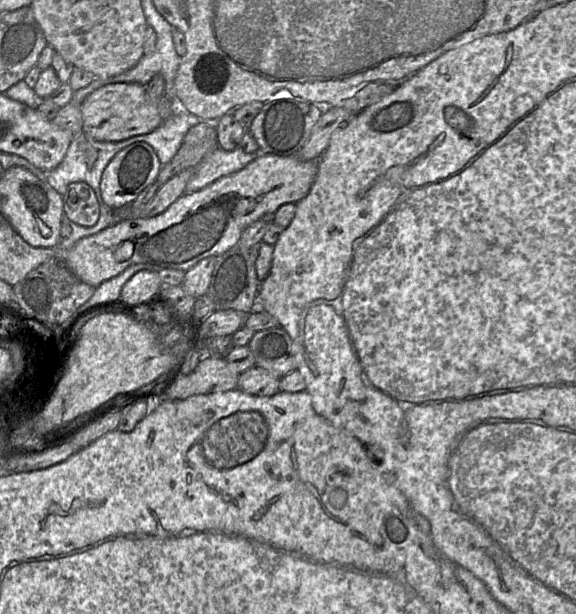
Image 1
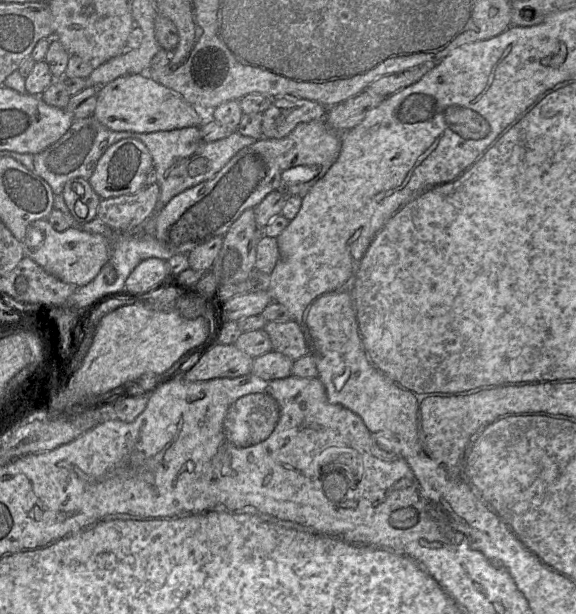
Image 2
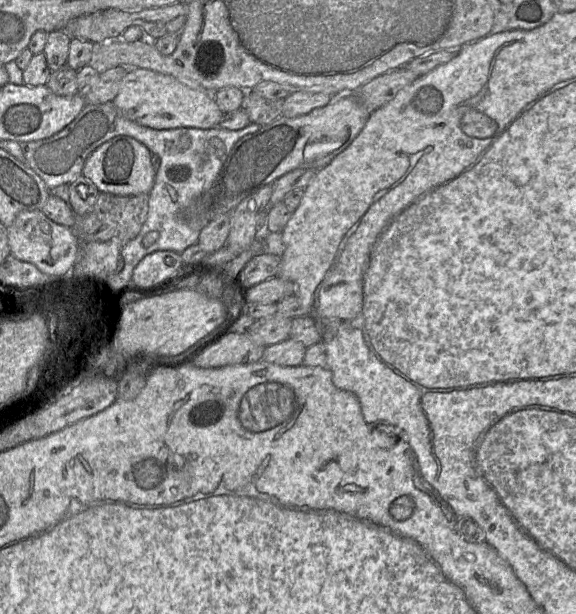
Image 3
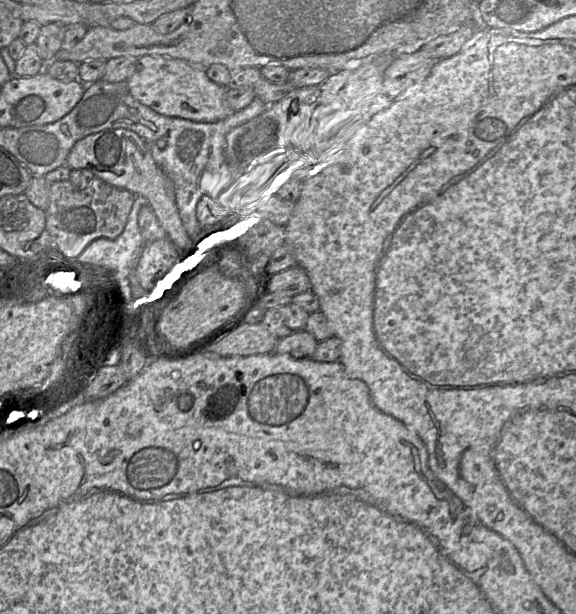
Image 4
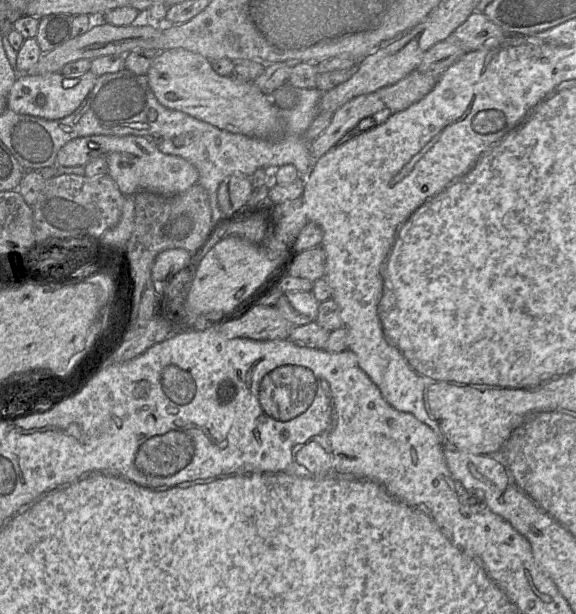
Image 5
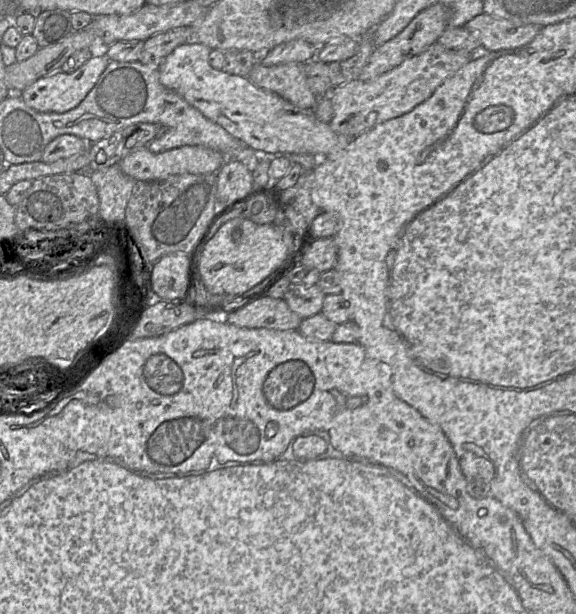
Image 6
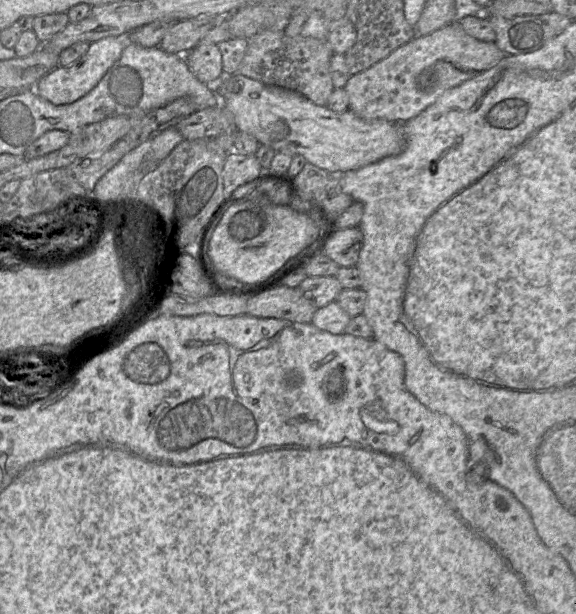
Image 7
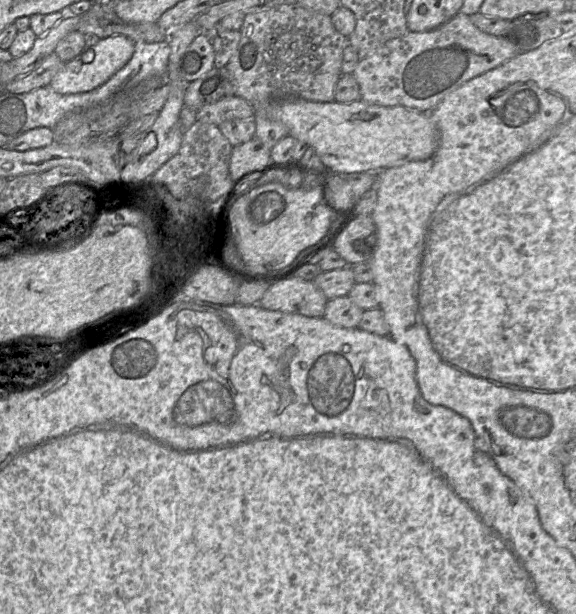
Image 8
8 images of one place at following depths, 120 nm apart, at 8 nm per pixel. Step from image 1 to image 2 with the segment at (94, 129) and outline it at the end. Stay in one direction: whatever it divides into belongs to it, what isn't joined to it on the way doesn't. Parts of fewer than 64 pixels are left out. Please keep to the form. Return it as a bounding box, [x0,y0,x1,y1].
[93,73,203,133]

